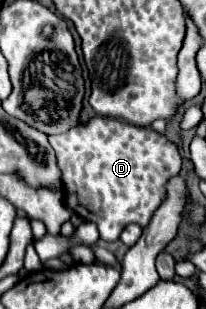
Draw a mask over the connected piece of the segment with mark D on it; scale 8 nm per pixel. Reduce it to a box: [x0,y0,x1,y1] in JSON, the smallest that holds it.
[48,115,182,241]

